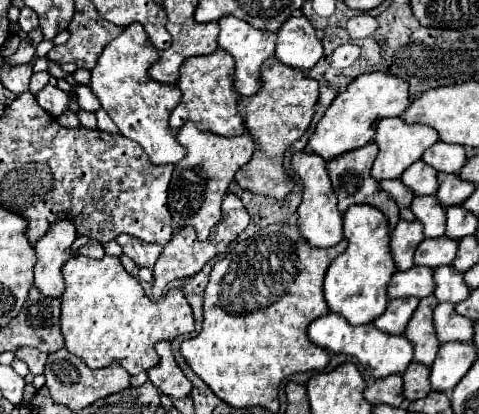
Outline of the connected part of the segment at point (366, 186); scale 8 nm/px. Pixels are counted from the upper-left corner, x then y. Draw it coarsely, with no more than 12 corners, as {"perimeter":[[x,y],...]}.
{"perimeter":[[375,143],[327,163],[339,211],[367,203],[391,229],[399,207],[371,177]]}

